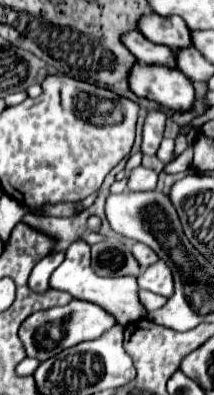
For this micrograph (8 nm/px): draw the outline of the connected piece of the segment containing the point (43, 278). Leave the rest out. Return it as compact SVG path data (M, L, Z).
M50 252L46 258L42 258L30 274L30 280L28 280L30 290L36 294L48 292L50 290L50 274L62 264L62 260L64 260L64 252Z

